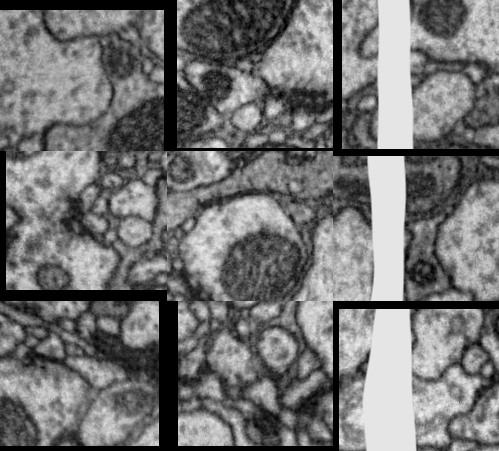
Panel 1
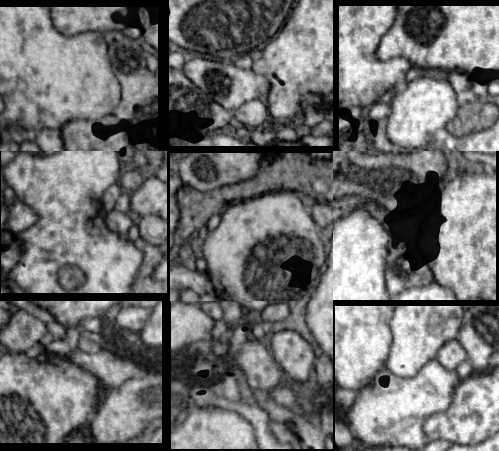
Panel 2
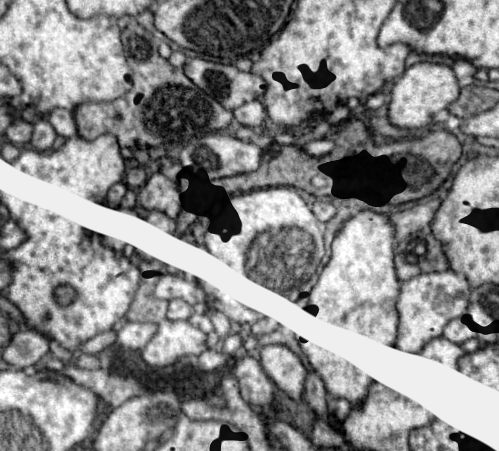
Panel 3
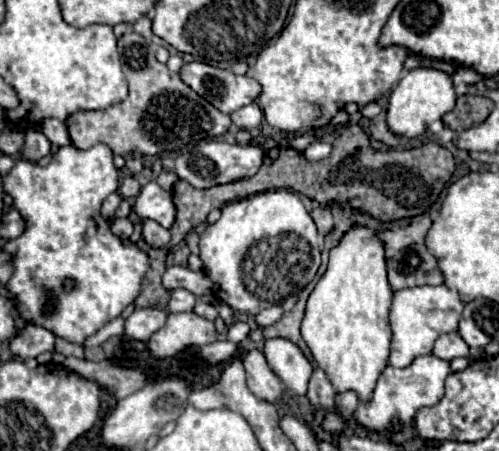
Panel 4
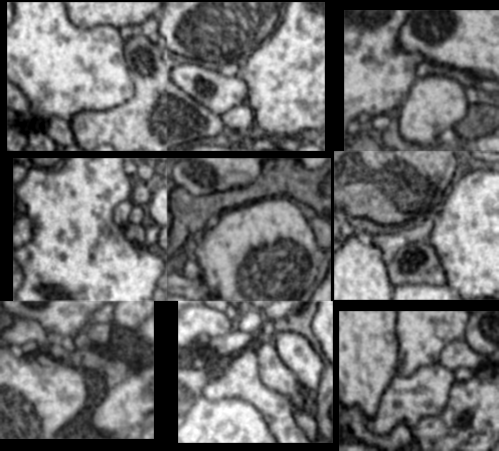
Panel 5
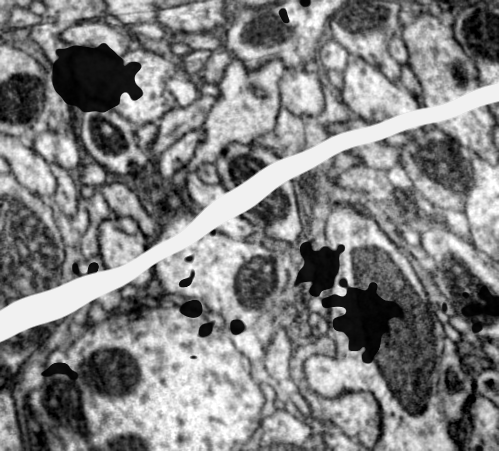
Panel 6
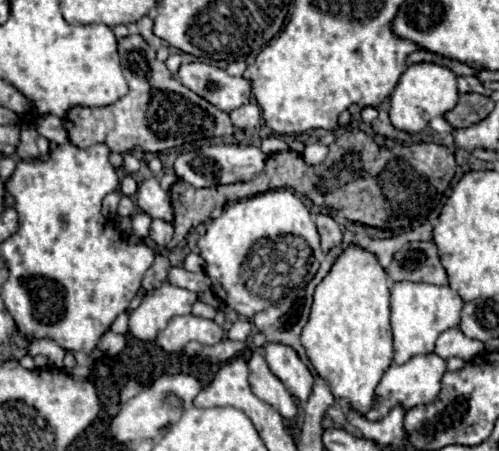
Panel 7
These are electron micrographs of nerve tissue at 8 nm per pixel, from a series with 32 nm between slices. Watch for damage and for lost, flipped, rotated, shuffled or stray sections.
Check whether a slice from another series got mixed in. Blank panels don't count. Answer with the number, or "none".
6

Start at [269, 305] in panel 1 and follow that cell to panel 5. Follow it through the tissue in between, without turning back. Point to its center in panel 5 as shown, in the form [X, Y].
[282, 307]

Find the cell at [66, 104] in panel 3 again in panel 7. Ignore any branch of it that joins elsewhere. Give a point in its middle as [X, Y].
[55, 65]

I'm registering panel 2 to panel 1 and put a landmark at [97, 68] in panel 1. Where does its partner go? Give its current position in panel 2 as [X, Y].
[104, 65]

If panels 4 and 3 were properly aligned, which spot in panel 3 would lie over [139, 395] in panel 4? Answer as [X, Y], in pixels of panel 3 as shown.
[134, 404]

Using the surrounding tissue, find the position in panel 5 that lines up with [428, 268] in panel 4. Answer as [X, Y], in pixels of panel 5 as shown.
[429, 267]

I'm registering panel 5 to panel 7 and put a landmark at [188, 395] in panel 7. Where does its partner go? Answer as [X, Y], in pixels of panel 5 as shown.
[199, 386]

